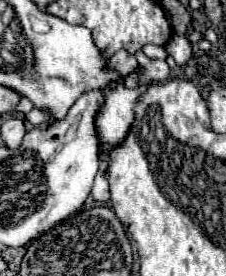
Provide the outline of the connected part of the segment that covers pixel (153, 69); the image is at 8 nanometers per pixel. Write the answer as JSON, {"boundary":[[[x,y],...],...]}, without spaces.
{"boundary":[[[137,54],[141,72],[139,72],[139,84],[151,84],[151,82],[167,82],[171,78],[171,68],[163,60],[147,58],[145,54]]]}

